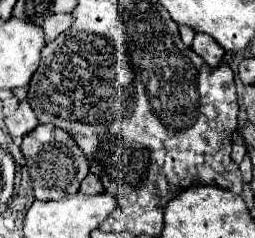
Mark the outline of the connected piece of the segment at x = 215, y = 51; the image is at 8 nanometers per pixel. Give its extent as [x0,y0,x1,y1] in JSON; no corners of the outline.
[191,34,225,68]

